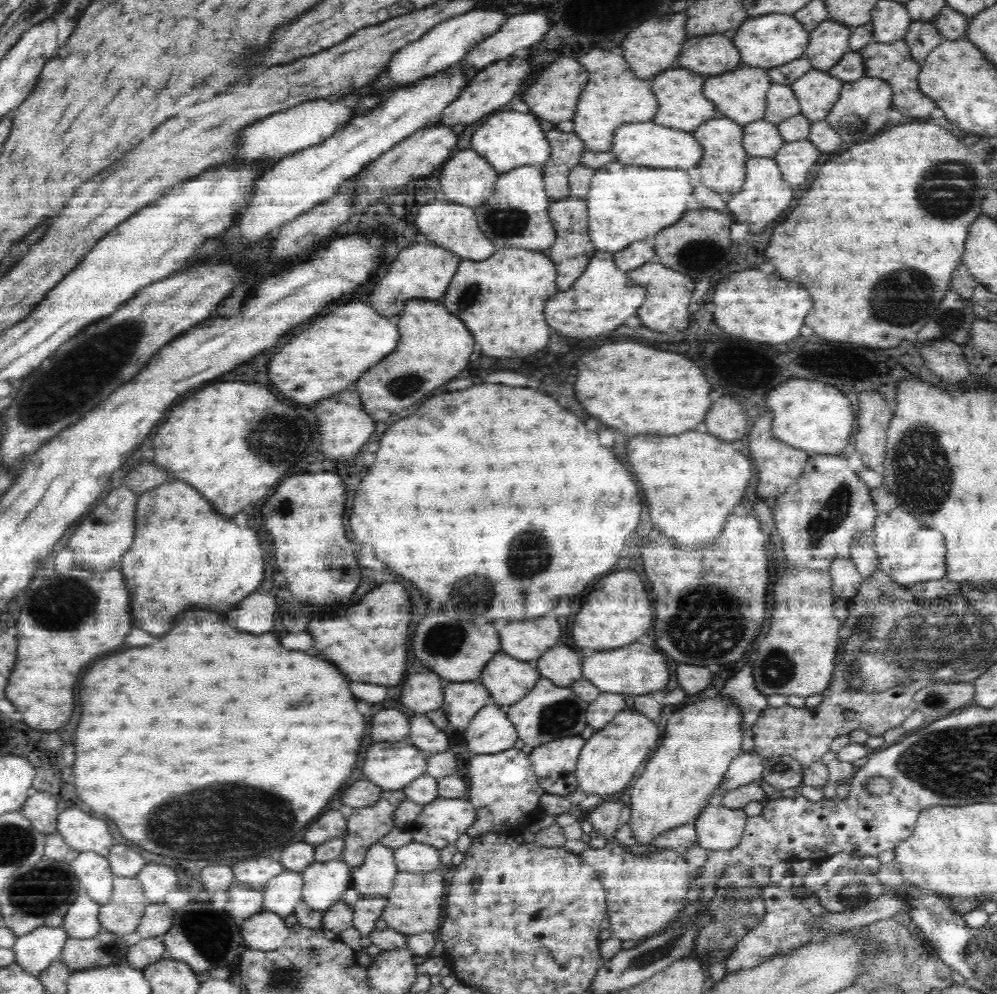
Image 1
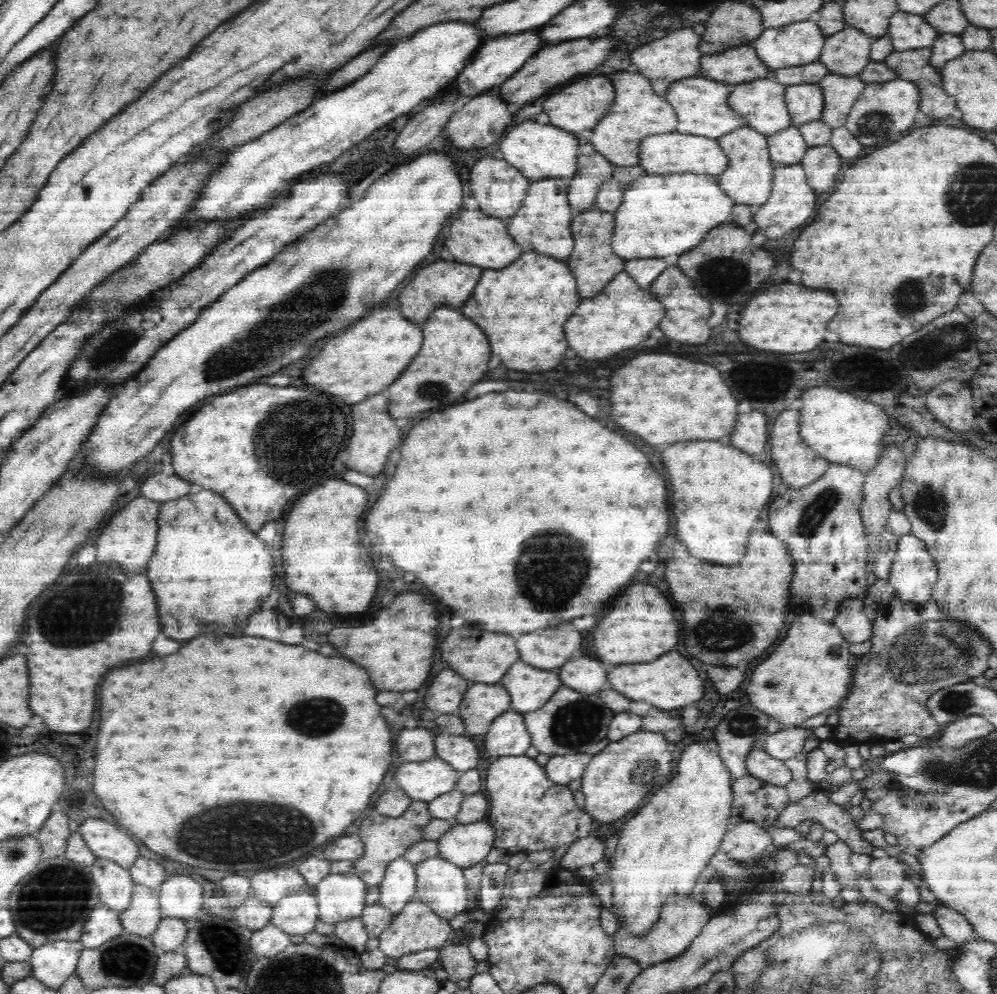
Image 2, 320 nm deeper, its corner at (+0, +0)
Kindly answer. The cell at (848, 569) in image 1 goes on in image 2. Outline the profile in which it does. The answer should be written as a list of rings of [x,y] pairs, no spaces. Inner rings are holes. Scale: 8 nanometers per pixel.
[[[848,598],[840,602],[835,627],[850,644],[866,642],[872,636],[872,621],[864,615],[864,603],[860,598]]]

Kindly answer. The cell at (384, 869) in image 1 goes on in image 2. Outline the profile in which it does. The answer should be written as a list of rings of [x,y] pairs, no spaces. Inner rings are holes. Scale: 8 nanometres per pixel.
[[[403,856],[394,858],[386,868],[384,879],[379,885],[379,903],[392,911],[393,915],[416,898],[416,866]]]

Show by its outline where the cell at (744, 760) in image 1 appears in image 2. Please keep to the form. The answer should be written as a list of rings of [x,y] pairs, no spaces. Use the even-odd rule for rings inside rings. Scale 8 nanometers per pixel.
[[[802,727],[783,728],[781,731],[769,734],[765,743],[760,744],[770,756],[786,761],[798,756],[806,747],[807,741],[814,739],[813,729]]]

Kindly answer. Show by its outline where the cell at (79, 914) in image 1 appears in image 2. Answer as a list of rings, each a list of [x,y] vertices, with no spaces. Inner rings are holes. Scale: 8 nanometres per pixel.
[[[102,901],[93,906],[81,935],[83,949],[96,949],[114,938],[119,938],[125,930],[120,924],[118,914],[118,911],[108,908]]]

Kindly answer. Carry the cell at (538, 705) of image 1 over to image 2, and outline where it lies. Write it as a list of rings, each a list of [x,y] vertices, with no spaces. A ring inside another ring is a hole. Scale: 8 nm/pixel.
[[[563,685],[544,706],[540,707],[540,710],[523,713],[523,717],[532,739],[532,746],[542,754],[556,756],[590,752],[592,746],[607,738],[608,726],[614,714],[615,712],[604,704],[597,693],[581,693]]]

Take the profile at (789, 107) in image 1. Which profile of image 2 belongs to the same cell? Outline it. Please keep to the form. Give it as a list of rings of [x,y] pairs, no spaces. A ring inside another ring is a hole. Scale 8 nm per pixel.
[[[796,84],[785,87],[784,100],[794,127],[821,120],[824,95],[817,84]]]

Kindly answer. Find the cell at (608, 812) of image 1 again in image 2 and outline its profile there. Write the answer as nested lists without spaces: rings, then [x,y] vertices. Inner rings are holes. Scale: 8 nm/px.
[[[594,836],[578,840],[561,857],[560,869],[568,870],[568,873],[577,873],[581,868],[592,867],[603,860],[605,850],[604,840],[599,840]]]

